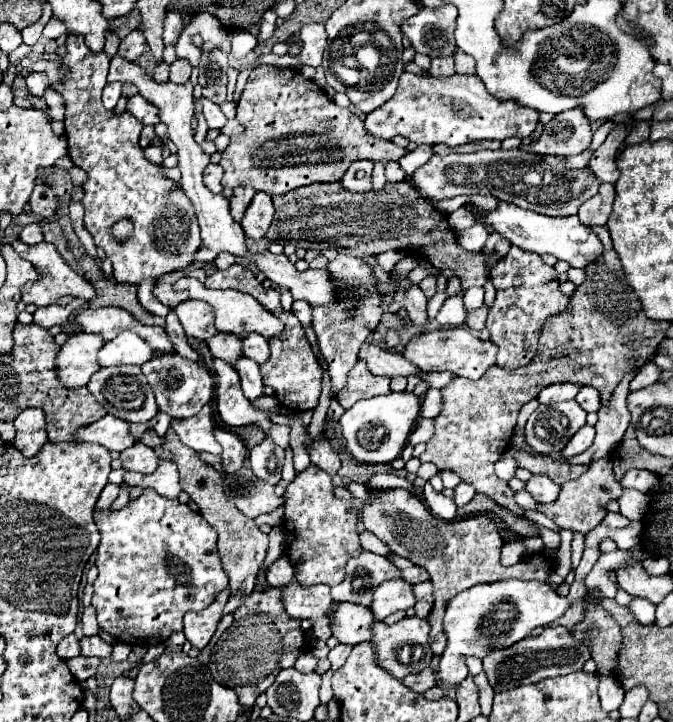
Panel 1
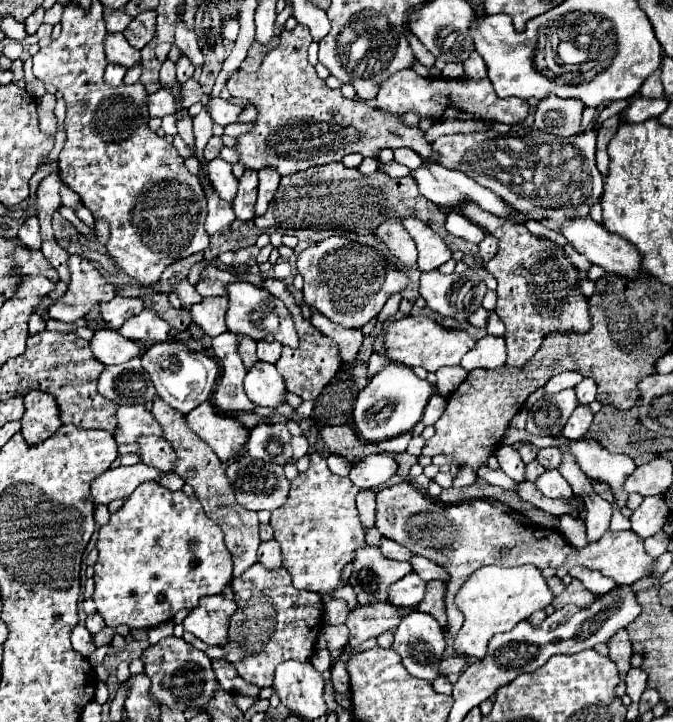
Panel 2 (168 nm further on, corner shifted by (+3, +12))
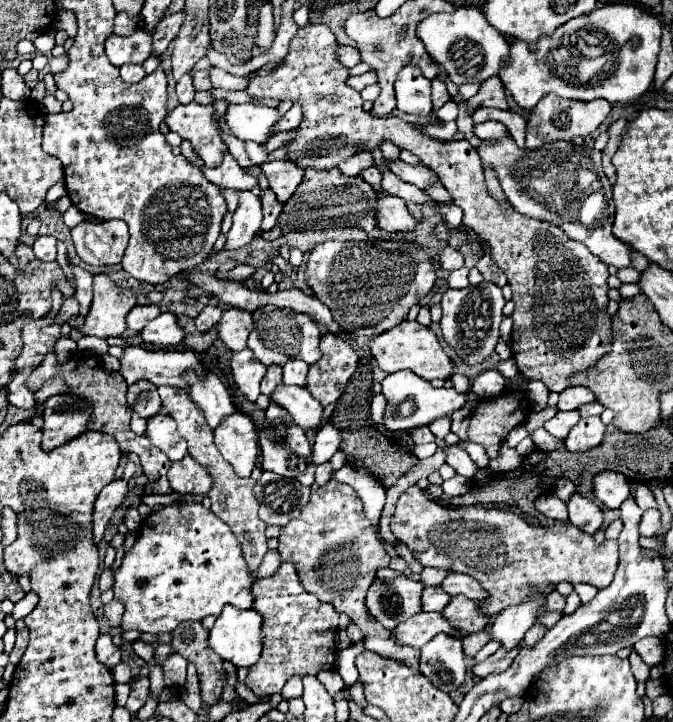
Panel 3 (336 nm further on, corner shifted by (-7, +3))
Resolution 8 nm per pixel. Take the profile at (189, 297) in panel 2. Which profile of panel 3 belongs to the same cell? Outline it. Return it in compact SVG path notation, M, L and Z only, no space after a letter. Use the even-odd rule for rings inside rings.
M208 305L208 307L204 307L204 309L198 313L198 317L194 319L194 321L196 321L196 327L198 327L200 331L208 331L208 329L212 329L212 327L216 325L216 321L220 319L220 315L222 315L222 309L220 309L218 305Z

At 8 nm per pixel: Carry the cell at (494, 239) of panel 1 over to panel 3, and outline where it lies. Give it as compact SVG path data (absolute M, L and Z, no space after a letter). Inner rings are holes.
M488 251L480 257L480 261L476 263L476 267L478 267L478 271L484 275L486 281L496 283L496 285L500 285L500 287L506 285L506 275L504 275L502 269L492 261L492 255L490 255Z

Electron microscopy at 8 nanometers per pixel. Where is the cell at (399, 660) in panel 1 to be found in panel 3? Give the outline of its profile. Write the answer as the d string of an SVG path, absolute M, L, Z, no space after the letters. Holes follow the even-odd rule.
M438 633L420 649L418 669L442 691L458 689L466 677L462 641L448 637L448 633Z

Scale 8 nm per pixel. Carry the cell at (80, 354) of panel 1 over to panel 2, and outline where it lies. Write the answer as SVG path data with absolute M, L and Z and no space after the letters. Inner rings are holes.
M96 330L94 338L90 342L90 348L92 348L94 356L106 366L124 364L136 356L146 354L146 346L126 340L116 330Z

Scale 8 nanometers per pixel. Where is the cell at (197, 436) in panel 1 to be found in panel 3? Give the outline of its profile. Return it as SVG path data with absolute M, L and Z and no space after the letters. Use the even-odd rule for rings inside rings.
M232 413L214 429L214 443L236 475L250 477L258 459L258 431L244 413Z

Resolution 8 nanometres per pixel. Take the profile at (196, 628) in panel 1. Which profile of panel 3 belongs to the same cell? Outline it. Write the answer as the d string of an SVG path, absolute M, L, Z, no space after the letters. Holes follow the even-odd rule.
M224 605L214 627L208 633L208 647L224 661L232 661L236 667L250 667L258 661L262 651L260 641L262 615L256 609L236 609L234 605Z

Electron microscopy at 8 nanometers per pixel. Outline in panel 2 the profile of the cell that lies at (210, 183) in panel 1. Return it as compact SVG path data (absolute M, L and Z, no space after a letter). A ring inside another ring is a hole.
M214 158L210 162L210 182L214 186L214 190L218 192L218 196L226 202L232 202L234 196L238 194L238 180L232 174L232 166L228 162L224 162L222 158Z

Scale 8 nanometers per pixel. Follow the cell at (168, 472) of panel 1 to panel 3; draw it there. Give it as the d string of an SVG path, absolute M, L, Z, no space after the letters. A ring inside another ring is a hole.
M116 479L100 491L94 503L94 543L100 543L112 513L122 505L122 499L126 499L128 493L130 493L130 487L124 479Z

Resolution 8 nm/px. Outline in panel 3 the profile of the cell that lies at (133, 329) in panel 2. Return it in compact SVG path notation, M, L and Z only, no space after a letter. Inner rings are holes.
M166 311L158 315L154 321L150 321L144 331L140 333L142 341L156 345L156 347L174 347L180 345L184 339L184 331L176 323L176 315Z

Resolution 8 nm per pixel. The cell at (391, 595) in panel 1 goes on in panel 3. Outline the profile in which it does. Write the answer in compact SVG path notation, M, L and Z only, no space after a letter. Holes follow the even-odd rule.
M424 587L422 591L422 611L440 611L448 603L448 593L440 587Z

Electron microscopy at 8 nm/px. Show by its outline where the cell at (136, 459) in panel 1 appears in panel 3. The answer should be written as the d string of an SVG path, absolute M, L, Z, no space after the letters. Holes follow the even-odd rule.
M184 455L184 459L174 461L170 465L168 481L176 493L192 495L206 495L212 485L212 477L208 475L208 471L198 465L190 455Z

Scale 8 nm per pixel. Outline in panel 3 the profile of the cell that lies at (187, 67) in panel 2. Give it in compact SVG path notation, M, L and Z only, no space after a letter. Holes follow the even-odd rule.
M198 71L198 73L192 75L192 79L194 79L194 89L196 89L196 91L210 91L210 89L212 89L208 71Z

